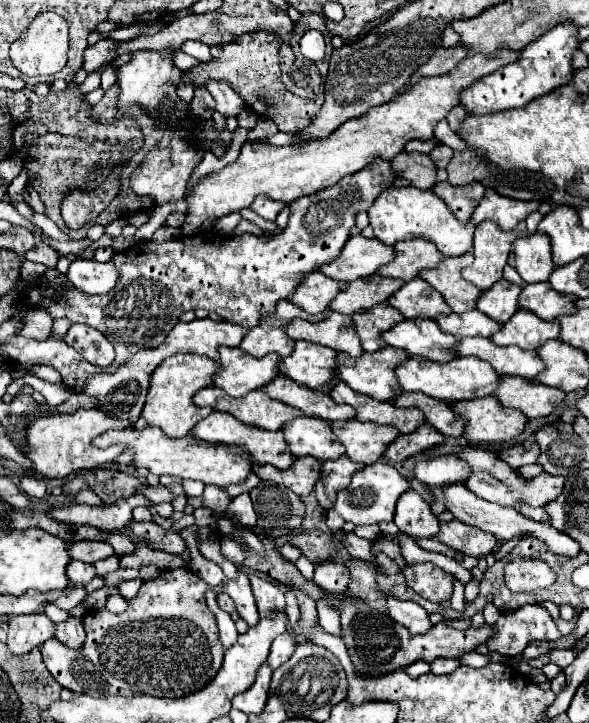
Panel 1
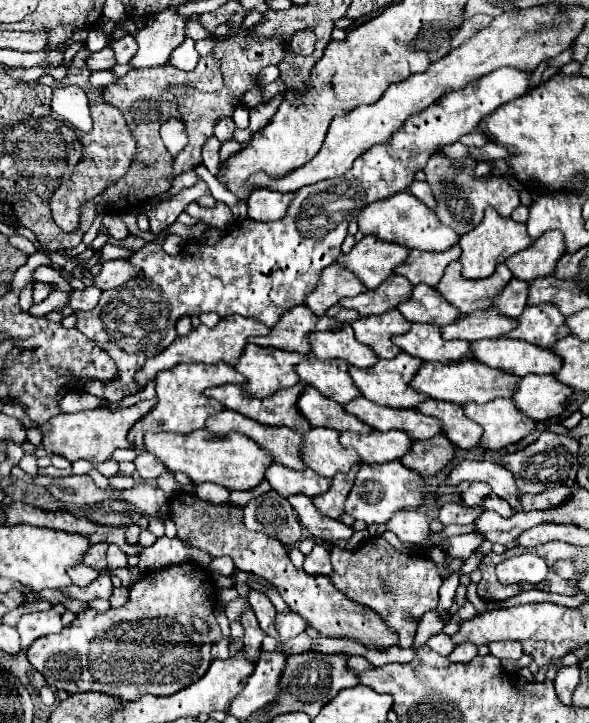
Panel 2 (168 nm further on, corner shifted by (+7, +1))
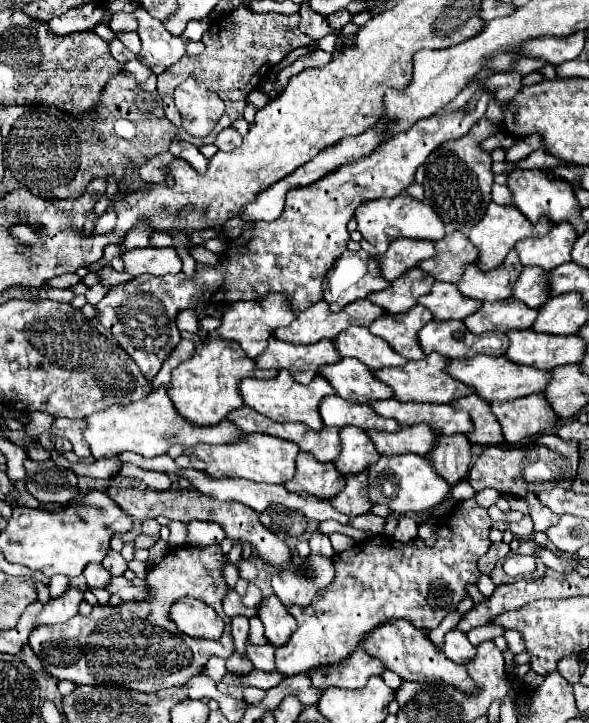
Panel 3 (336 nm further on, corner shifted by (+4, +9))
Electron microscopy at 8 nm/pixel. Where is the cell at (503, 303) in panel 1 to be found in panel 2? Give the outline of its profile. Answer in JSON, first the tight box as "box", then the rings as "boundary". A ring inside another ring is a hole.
{"box":[494,279,528,319],"boundary":[[[512,279],[504,291],[496,297],[494,301],[494,307],[502,313],[502,315],[508,315],[508,317],[514,317],[518,319],[524,311],[524,307],[528,305],[528,283],[522,283],[520,279]]]}

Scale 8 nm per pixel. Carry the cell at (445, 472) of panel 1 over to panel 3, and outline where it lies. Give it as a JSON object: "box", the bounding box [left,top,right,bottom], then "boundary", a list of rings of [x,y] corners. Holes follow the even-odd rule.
{"box":[521,493,559,531],"boundary":[[[527,493],[521,497],[527,507],[529,507],[529,517],[533,519],[533,525],[535,525],[535,531],[545,531],[545,527],[551,527],[551,523],[555,523],[555,519],[559,519],[555,513],[551,513],[545,505],[539,503],[537,495],[535,493]]]}

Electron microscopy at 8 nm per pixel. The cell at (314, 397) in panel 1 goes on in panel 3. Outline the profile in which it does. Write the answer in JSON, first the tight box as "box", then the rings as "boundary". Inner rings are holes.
{"box":[319,395,399,431],"boundary":[[[327,395],[323,397],[319,405],[321,419],[327,427],[343,427],[343,425],[355,425],[359,429],[381,429],[381,431],[397,431],[399,423],[393,419],[385,419],[375,415],[369,405],[349,403],[347,399],[339,395]]]}

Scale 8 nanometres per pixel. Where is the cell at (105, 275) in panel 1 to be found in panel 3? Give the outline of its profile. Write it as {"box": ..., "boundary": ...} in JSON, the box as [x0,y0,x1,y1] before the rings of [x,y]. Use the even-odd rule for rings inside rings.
{"box":[121,247,181,277],"boundary":[[[143,247],[143,249],[125,249],[121,253],[125,273],[137,277],[141,273],[149,275],[167,275],[181,271],[181,259],[173,247]]]}

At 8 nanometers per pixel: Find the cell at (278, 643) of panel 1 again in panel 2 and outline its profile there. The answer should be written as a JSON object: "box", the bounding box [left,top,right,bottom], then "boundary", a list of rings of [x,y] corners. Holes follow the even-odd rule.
{"box":[276,611,308,641],"boundary":[[[284,611],[284,613],[276,615],[276,629],[280,633],[280,641],[300,635],[306,627],[308,627],[306,621],[300,619],[300,615],[296,615],[294,611]]]}

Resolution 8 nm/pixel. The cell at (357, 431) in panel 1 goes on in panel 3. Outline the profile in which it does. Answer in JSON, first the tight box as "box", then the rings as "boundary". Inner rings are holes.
{"box":[365,425,435,455],"boundary":[[[411,425],[401,427],[395,433],[369,429],[365,431],[369,439],[373,441],[375,449],[383,455],[399,455],[399,453],[415,453],[415,455],[427,455],[435,443],[435,431],[427,425]]]}

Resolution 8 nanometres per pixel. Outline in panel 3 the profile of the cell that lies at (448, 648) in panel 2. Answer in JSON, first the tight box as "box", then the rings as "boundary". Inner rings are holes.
{"box":[441,629,475,663],"boundary":[[[451,629],[449,633],[445,633],[441,651],[445,651],[445,655],[457,663],[465,663],[471,655],[475,655],[475,647],[469,643],[467,635],[459,629]]]}

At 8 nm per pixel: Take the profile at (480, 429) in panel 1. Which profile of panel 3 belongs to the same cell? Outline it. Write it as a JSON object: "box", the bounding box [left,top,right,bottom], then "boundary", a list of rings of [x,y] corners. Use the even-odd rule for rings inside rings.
{"box":[491,393,559,443],"boundary":[[[539,393],[505,403],[493,401],[491,411],[499,419],[507,443],[533,439],[553,429],[559,421],[559,417],[551,411],[551,407],[547,407],[547,401]]]}

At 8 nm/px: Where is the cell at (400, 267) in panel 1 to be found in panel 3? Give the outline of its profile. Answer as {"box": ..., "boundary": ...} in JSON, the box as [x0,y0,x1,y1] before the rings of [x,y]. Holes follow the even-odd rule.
{"box":[419,231,477,283],"boundary":[[[453,231],[445,235],[445,239],[439,239],[435,243],[435,255],[421,261],[419,267],[425,273],[433,275],[437,281],[457,283],[463,273],[463,267],[467,263],[475,263],[475,259],[477,251],[469,237],[459,231]]]}

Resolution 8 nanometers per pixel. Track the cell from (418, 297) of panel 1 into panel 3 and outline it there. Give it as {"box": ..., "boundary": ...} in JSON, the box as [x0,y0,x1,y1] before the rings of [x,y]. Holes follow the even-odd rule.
{"box":[417,281,481,321],"boundary":[[[435,281],[433,289],[427,295],[419,297],[417,303],[427,307],[433,313],[433,319],[443,319],[443,321],[449,319],[461,321],[467,315],[475,313],[477,307],[481,307],[479,301],[461,295],[455,283],[441,283],[441,281]]]}

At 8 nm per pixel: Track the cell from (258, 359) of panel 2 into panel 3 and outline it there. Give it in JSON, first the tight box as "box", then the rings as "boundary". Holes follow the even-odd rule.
{"box":[255,337,341,385],"boundary":[[[271,337],[267,349],[255,357],[255,367],[277,371],[287,369],[291,371],[293,381],[307,385],[323,363],[337,363],[339,359],[341,357],[329,339],[313,345],[291,345]]]}

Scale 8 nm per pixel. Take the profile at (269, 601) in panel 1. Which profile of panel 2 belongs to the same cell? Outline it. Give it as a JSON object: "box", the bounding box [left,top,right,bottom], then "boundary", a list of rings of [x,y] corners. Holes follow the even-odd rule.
{"box":[250,591,278,637],"boundary":[[[250,591],[250,607],[254,611],[254,615],[258,617],[258,623],[260,623],[260,629],[270,635],[270,637],[278,637],[276,635],[276,627],[274,627],[274,617],[276,617],[276,609],[274,605],[270,603],[270,599],[264,595],[264,593],[258,593],[258,591]]]}

